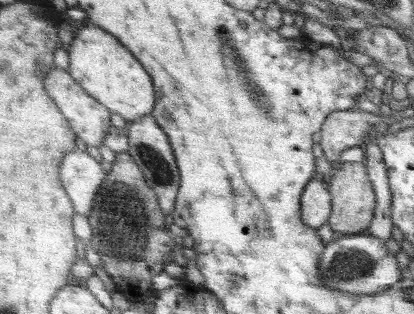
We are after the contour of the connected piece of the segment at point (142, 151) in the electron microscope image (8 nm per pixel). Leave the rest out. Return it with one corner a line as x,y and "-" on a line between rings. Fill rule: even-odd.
151,114
128,122
126,129
129,155
143,171
147,184
155,191
156,197
159,198
159,207
170,215
175,210
175,202
178,200
181,176
169,136

